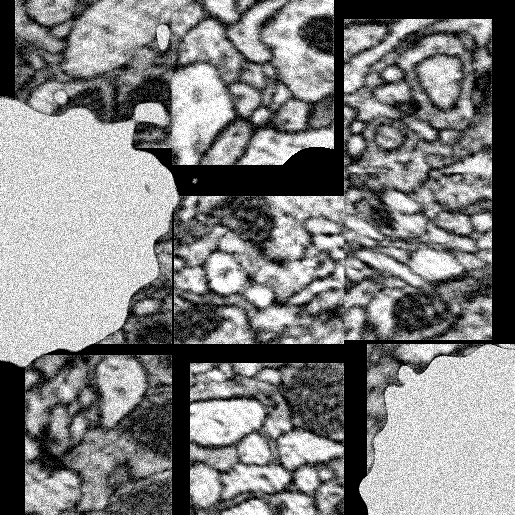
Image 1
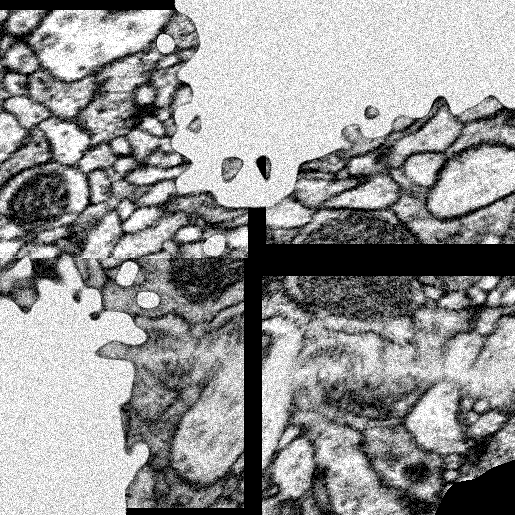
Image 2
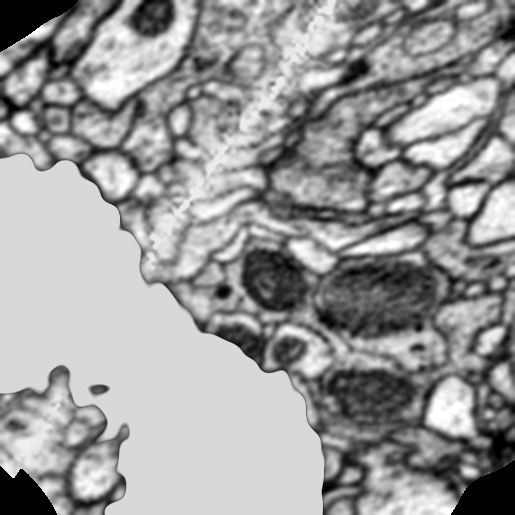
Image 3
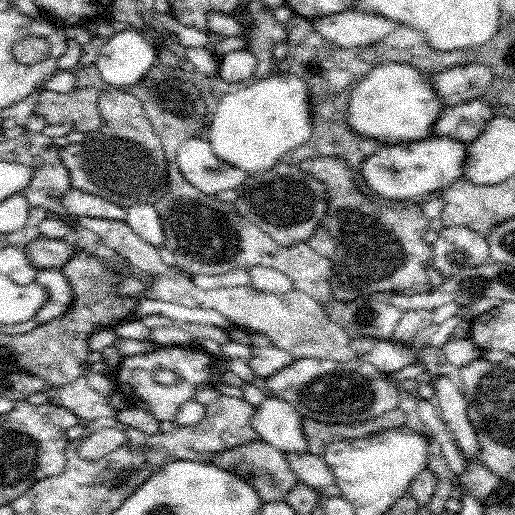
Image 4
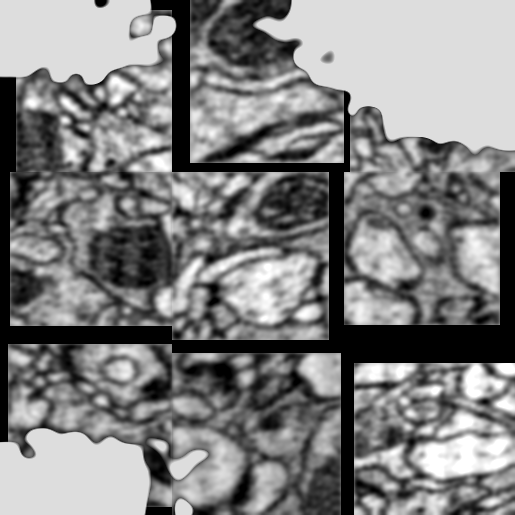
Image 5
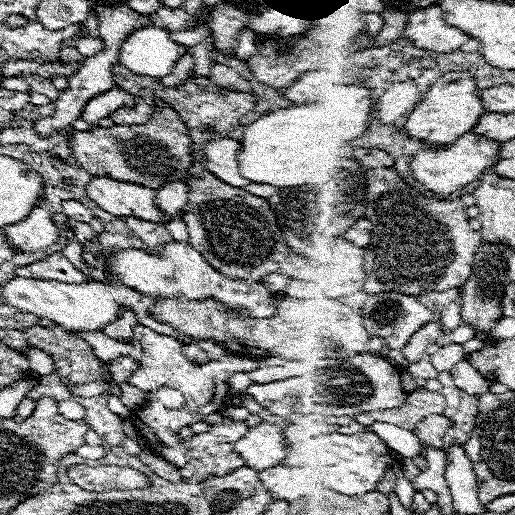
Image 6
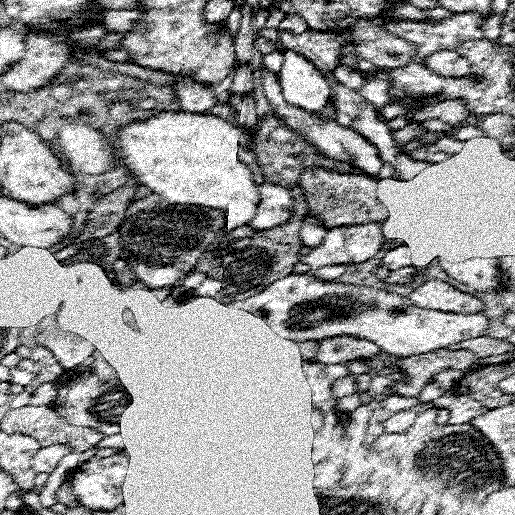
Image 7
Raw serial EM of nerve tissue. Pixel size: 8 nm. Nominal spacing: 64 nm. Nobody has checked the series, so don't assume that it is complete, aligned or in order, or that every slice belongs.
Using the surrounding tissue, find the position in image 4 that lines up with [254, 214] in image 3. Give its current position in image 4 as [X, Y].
[182, 291]

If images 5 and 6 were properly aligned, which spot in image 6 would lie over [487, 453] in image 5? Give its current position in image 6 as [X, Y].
[27, 294]

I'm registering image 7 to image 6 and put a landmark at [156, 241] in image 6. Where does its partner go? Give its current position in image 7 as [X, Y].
[319, 281]

